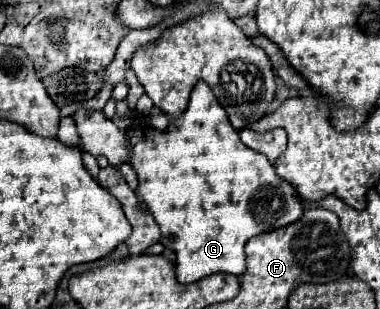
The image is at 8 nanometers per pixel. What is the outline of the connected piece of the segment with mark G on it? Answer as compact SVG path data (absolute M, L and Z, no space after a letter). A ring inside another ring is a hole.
M197 82L193 92L191 92L191 98L189 98L189 104L185 108L185 112L181 116L177 116L177 120L169 120L169 126L165 130L155 130L151 126L133 126L127 130L127 140L129 140L129 164L131 168L135 170L137 174L137 198L143 200L143 204L149 208L149 212L153 214L155 222L159 224L161 228L161 244L169 250L175 252L175 270L177 270L177 280L181 284L191 284L191 282L197 282L205 276L211 276L211 274L217 274L217 272L225 272L225 274L235 274L235 276L241 276L245 272L245 244L251 236L257 236L261 232L267 232L267 230L275 230L275 228L281 228L281 226L287 226L291 224L293 220L299 220L301 214L303 214L303 208L301 208L301 198L299 194L295 192L295 188L281 180L277 174L275 174L275 168L269 164L267 156L261 154L261 152L255 152L251 148L247 148L241 140L239 140L239 132L231 126L225 110L221 108L221 104L217 102L217 98L213 96L211 88L205 84L205 82Z

